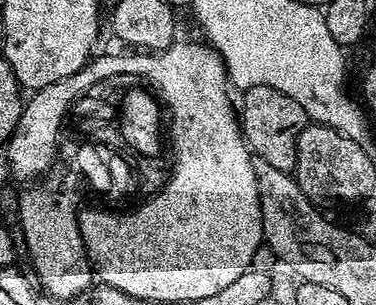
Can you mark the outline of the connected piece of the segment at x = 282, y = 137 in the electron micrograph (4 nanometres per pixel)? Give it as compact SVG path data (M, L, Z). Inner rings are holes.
M263 85L245 90L241 97L240 124L251 154L257 160L267 161L272 167L290 173L298 160L298 135L308 124L304 107L300 107L296 99Z

